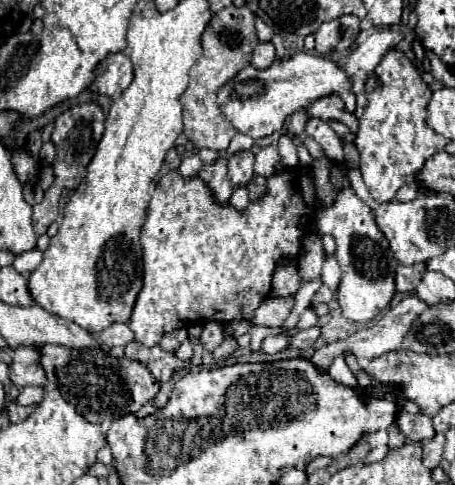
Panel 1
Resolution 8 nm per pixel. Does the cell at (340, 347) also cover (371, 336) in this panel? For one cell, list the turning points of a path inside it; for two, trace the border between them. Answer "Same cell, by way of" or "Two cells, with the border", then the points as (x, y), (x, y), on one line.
Same cell, by way of (358, 336)

